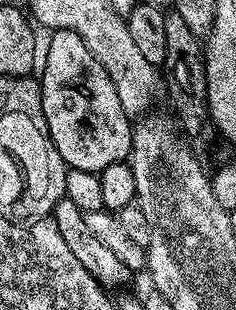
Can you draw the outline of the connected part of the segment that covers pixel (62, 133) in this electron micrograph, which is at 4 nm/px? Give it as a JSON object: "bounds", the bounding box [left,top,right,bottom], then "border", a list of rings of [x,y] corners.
{"bounds":[40,30,132,172],"border":[[[54,30],[49,33],[50,41],[44,44],[44,59],[40,64],[42,76],[42,109],[48,126],[48,134],[60,150],[67,169],[103,172],[108,166],[121,164],[132,152],[132,120],[120,106],[120,94],[108,76],[108,70],[96,60],[92,50],[84,44],[80,34],[72,30]]]}

